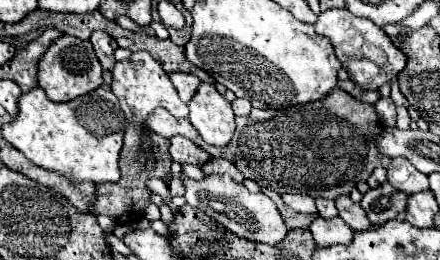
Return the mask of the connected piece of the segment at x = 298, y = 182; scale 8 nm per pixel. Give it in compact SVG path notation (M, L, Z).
M339 88L331 90L331 94L323 96L321 100L307 102L301 106L293 106L293 108L285 108L285 110L251 110L249 116L239 118L239 130L235 132L233 140L223 148L203 142L199 132L191 126L191 122L187 118L175 118L163 108L157 108L149 116L147 128L163 138L173 138L177 134L185 136L191 142L195 142L197 146L201 146L203 150L207 150L211 156L223 156L229 162L233 162L245 178L255 180L259 186L271 188L279 194L285 194L285 192L287 194L311 194L311 198L333 200L341 194L349 194L355 188L355 184L361 180L367 180L377 166L387 168L391 164L391 158L383 156L371 142L371 134L381 130L381 122L377 118L375 108L353 98L351 94L345 94Z

